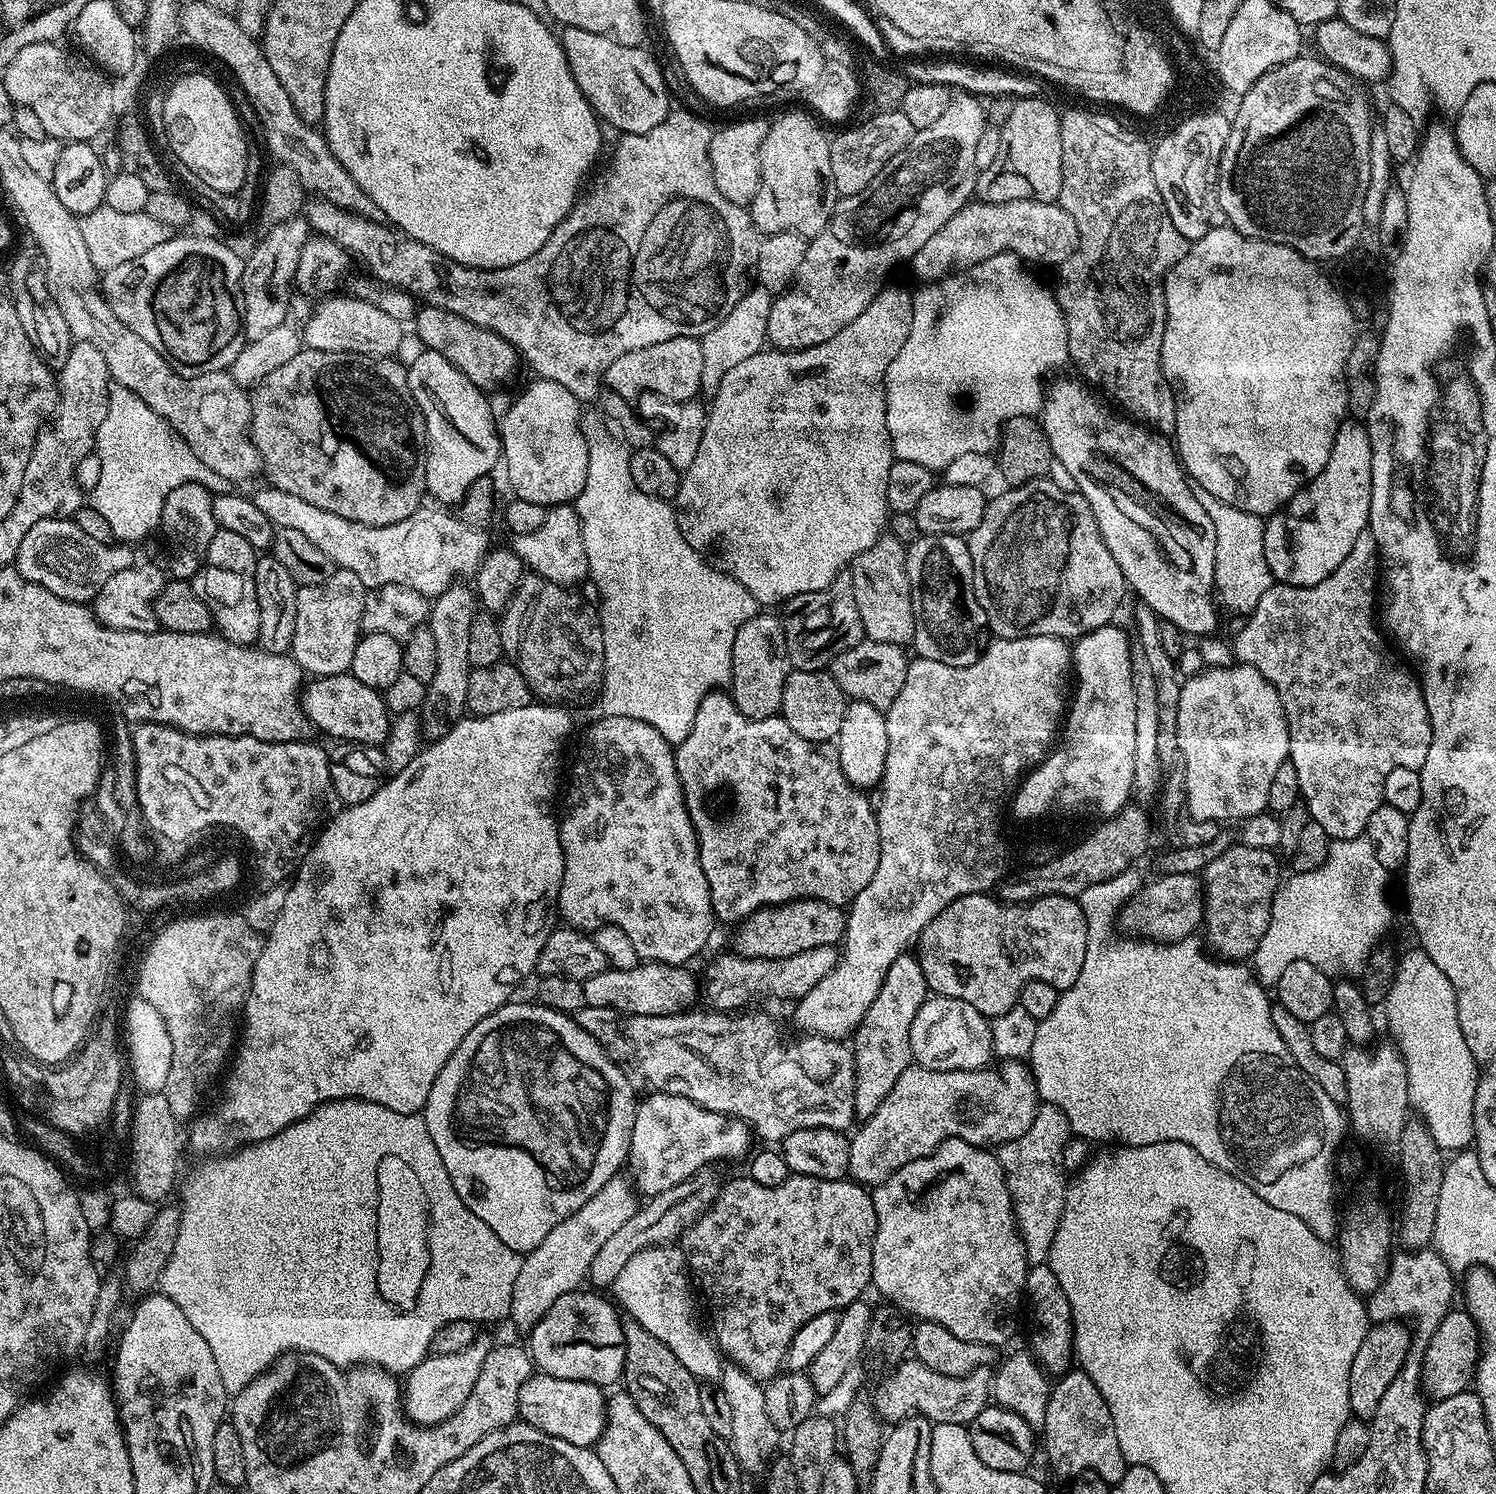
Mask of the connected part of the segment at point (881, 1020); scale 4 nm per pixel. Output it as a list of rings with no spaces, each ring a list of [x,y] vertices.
[[[912,954],[894,958],[894,966],[886,970],[882,990],[878,990],[878,998],[870,1002],[866,1018],[862,1018],[850,1040],[856,1057],[854,1110],[861,1121],[868,1120],[875,1114],[878,1106],[882,1106],[886,1094],[894,1090],[894,1082],[898,1082],[902,1070],[913,1063],[910,1026],[914,1022],[914,1014],[918,1014],[929,995],[926,974],[922,974],[919,959]]]

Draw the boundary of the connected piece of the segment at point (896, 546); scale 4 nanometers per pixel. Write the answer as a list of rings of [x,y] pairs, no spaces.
[[[881,534],[874,546],[856,557],[850,565],[854,598],[867,639],[901,646],[912,644],[916,623],[912,609],[910,578],[906,574],[907,557],[905,544],[898,542],[898,538],[890,534]]]

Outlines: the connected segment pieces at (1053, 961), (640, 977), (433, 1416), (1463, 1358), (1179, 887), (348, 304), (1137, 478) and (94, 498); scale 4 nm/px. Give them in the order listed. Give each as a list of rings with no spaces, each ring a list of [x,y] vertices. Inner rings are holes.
[[[1047,896],[1032,904],[1024,904],[1024,912],[1012,912],[1012,924],[1020,924],[1020,928],[1040,928],[1040,972],[1036,972],[1039,980],[1063,990],[1075,982],[1078,974],[1082,974],[1082,962],[1086,962],[1088,927],[1079,899]]]
[[[642,962],[637,968],[618,970],[612,968],[584,981],[588,1006],[612,1008],[628,1016],[665,1016],[693,1007],[698,1000],[698,980],[688,973],[689,969],[674,964]]]
[[[478,1334],[465,1350],[456,1354],[429,1355],[418,1366],[411,1369],[404,1380],[402,1390],[402,1407],[411,1422],[428,1427],[440,1424],[446,1418],[454,1415],[465,1404],[486,1357],[492,1352],[494,1340],[484,1334]]]
[[[1449,1310],[1446,1318],[1438,1322],[1438,1330],[1430,1338],[1430,1342],[1424,1351],[1424,1361],[1420,1371],[1420,1387],[1424,1389],[1424,1395],[1429,1401],[1454,1398],[1454,1394],[1462,1394],[1473,1387],[1476,1378],[1476,1363],[1480,1361],[1480,1331],[1474,1322],[1474,1318],[1467,1310]]]
[[[1167,873],[1160,874],[1153,884],[1145,883],[1140,891],[1124,903],[1120,909],[1118,924],[1125,933],[1139,934],[1145,940],[1173,944],[1188,936],[1196,936],[1204,922],[1204,885],[1199,875]]]
[[[331,294],[323,297],[302,327],[302,342],[305,347],[331,352],[364,353],[377,358],[390,358],[402,344],[403,323],[383,313],[364,299],[351,294]]]
[[[1079,379],[1076,380],[1056,380],[1053,384],[1051,381],[1051,383],[1047,385],[1044,393],[1042,423],[1044,425],[1046,438],[1050,442],[1050,450],[1052,451],[1053,457],[1058,462],[1062,462],[1063,466],[1066,466],[1068,473],[1071,473],[1071,477],[1077,482],[1076,491],[1086,498],[1090,510],[1098,522],[1098,530],[1102,534],[1102,538],[1106,542],[1110,554],[1114,554],[1114,562],[1118,562],[1118,566],[1122,570],[1125,585],[1127,585],[1131,591],[1133,588],[1133,590],[1140,595],[1140,597],[1138,597],[1139,603],[1150,606],[1150,610],[1154,610],[1161,620],[1174,622],[1174,626],[1178,626],[1178,630],[1187,634],[1189,637],[1211,637],[1213,633],[1215,633],[1212,631],[1216,628],[1216,608],[1218,609],[1217,601],[1214,599],[1214,589],[1216,586],[1216,579],[1214,578],[1214,554],[1216,553],[1214,522],[1210,522],[1210,514],[1206,514],[1206,510],[1202,510],[1202,505],[1198,503],[1198,498],[1194,498],[1192,484],[1184,471],[1183,464],[1180,463],[1180,458],[1175,447],[1173,447],[1163,435],[1159,435],[1149,430],[1147,427],[1125,418],[1123,415],[1120,415],[1120,417],[1115,416],[1112,412],[1107,412],[1107,410],[1087,392],[1089,389],[1085,387]]]
[[[115,382],[108,386],[106,418],[96,432],[94,456],[100,459],[100,477],[90,492],[90,506],[106,518],[113,537],[120,542],[144,540],[160,527],[162,506],[170,490],[186,482],[201,484],[213,494],[227,492],[230,482],[198,462],[198,454],[138,394]]]

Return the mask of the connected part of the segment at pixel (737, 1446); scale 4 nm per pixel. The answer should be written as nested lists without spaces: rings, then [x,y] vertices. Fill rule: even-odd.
[[[728,1362],[720,1375],[718,1386],[726,1394],[734,1417],[734,1434],[730,1443],[736,1461],[749,1477],[756,1476],[759,1472],[761,1475],[777,1455],[776,1447],[779,1446],[782,1436],[781,1429],[776,1428],[774,1422],[770,1422],[770,1414],[766,1414],[765,1385],[746,1374],[746,1370],[742,1370],[737,1364]]]

